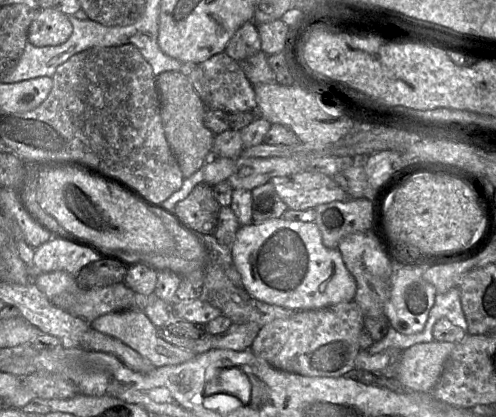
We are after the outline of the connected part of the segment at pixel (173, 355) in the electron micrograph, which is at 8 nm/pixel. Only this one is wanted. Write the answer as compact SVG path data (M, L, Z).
M138 309L104 314L91 321L90 325L101 333L121 340L148 359L155 367L181 364L196 356L190 349L178 347L162 339L158 335L158 328L143 311Z

